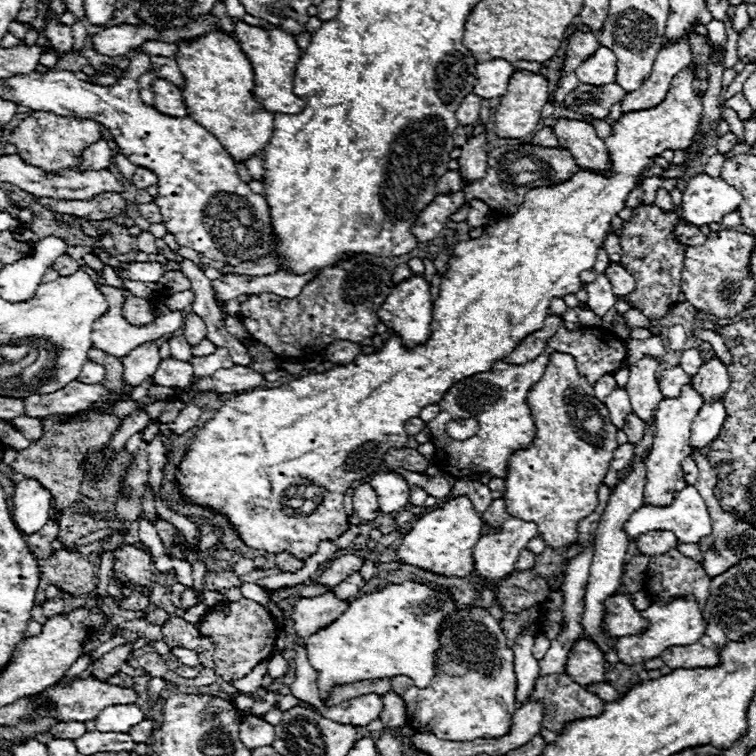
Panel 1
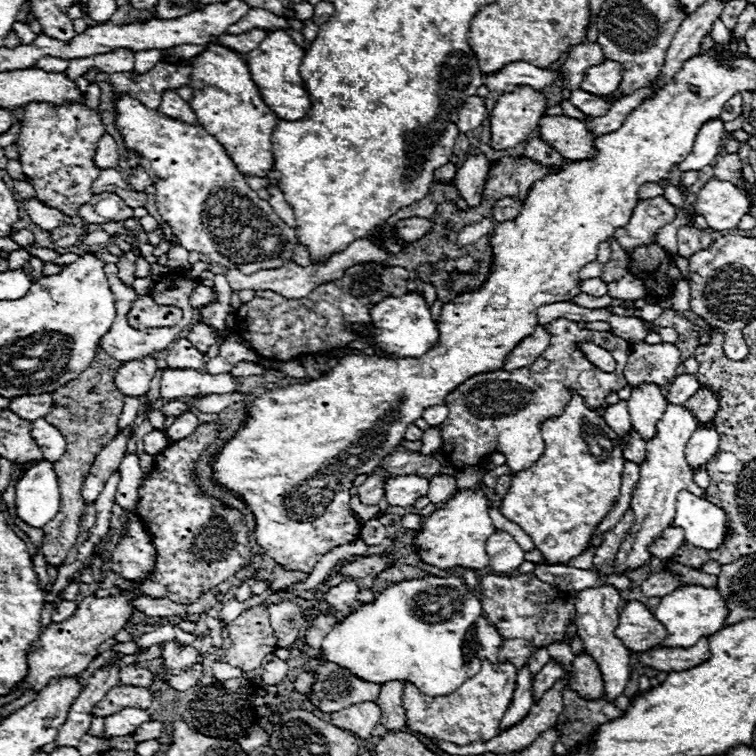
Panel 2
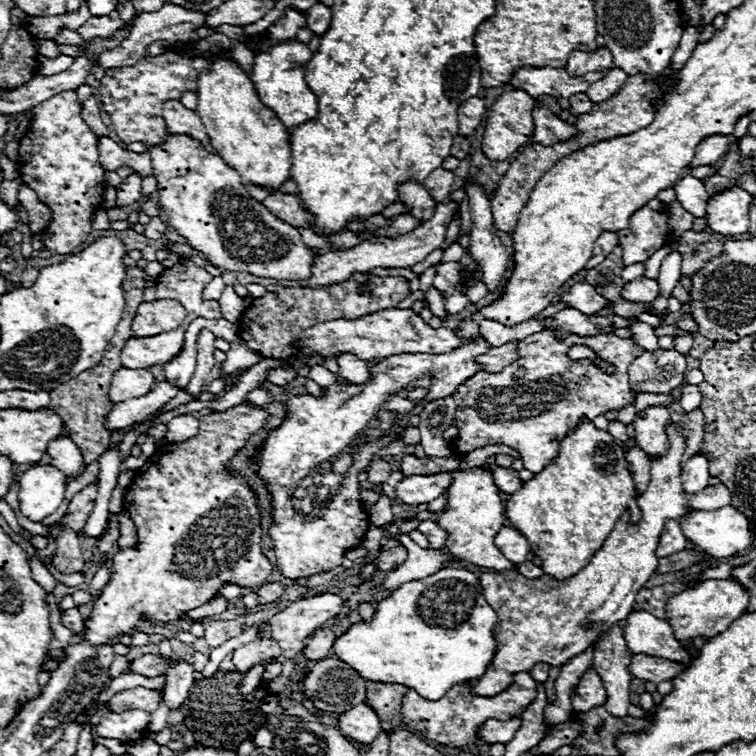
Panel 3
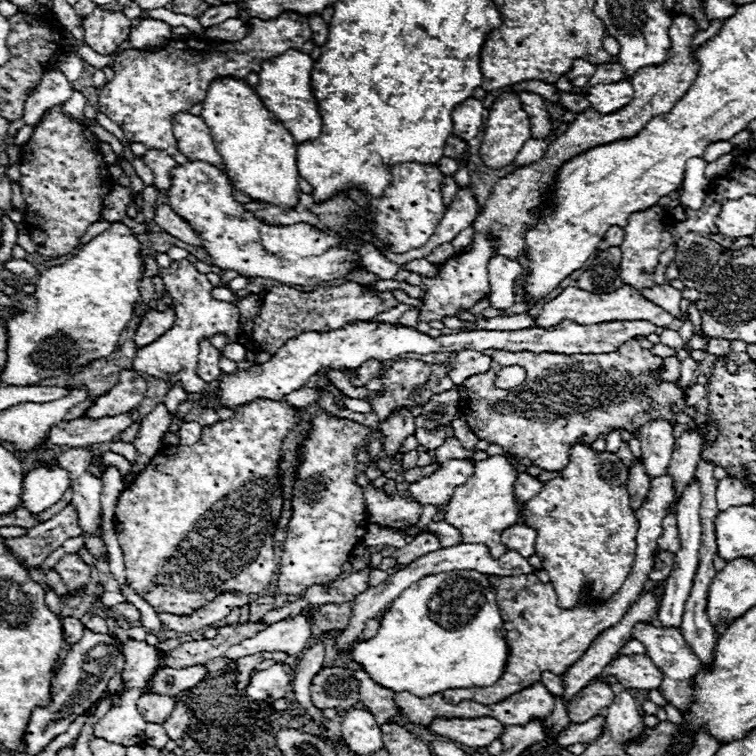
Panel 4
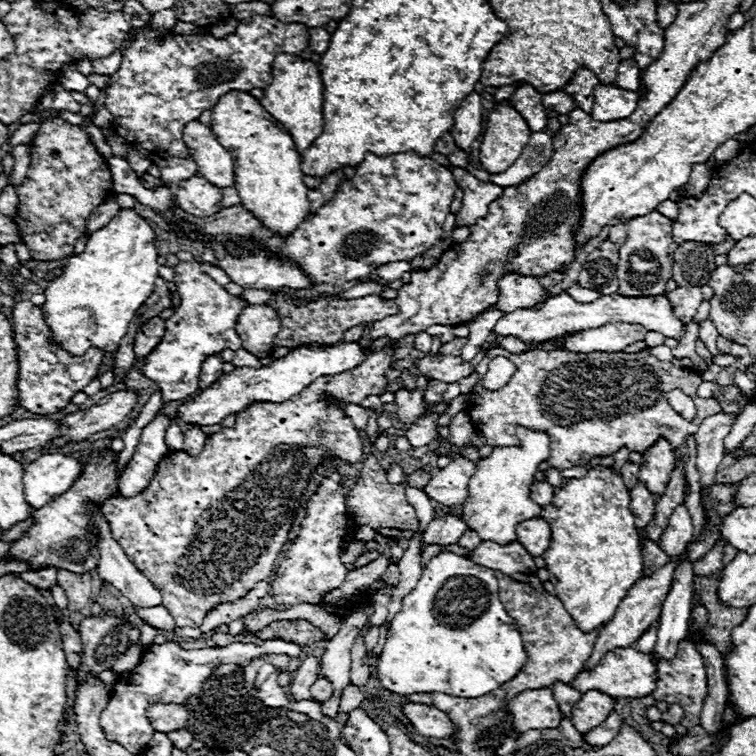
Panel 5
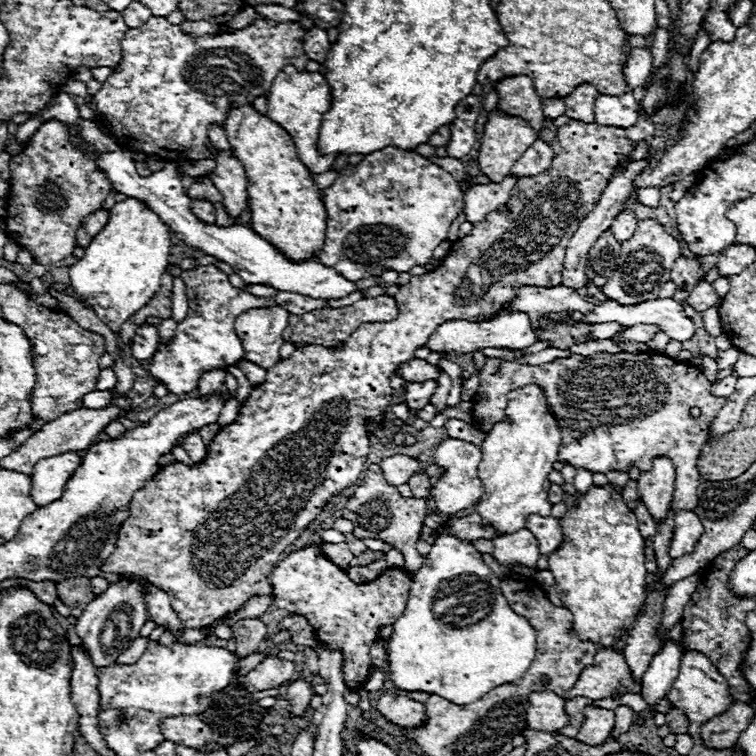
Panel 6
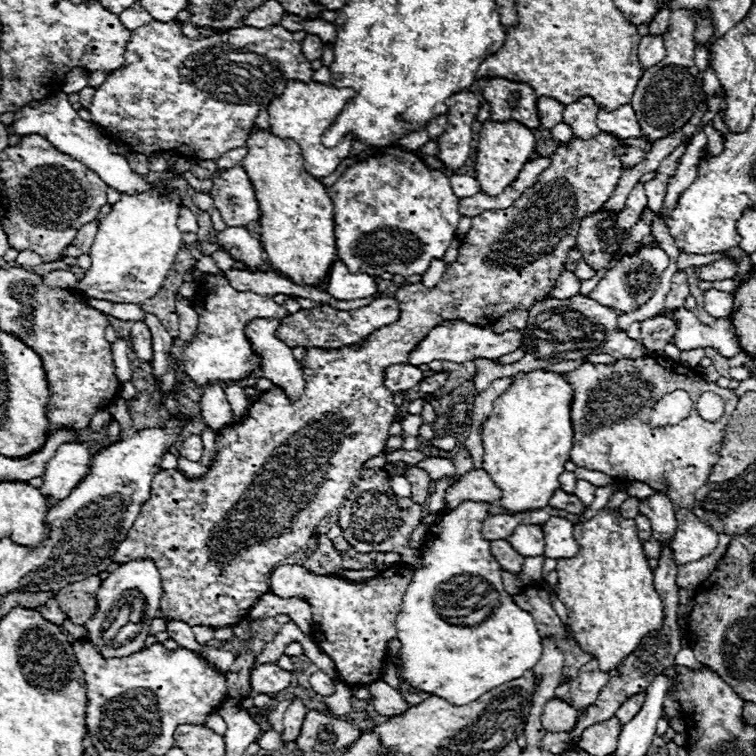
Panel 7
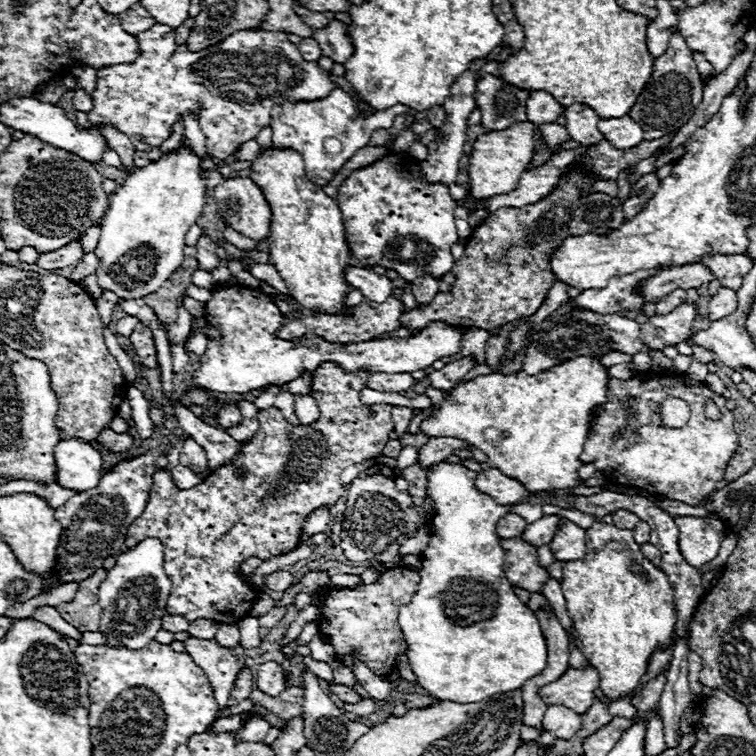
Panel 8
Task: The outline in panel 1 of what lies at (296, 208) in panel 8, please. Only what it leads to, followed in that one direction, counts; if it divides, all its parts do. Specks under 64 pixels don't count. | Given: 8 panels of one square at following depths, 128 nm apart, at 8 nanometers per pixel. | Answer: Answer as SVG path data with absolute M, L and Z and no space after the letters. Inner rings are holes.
M214 30L214 34L206 34L198 38L198 42L178 42L178 52L174 54L174 60L178 62L180 74L184 76L184 88L182 88L182 98L186 102L188 116L192 116L200 126L206 126L210 134L226 146L226 150L232 154L234 160L244 162L246 158L254 156L268 144L272 136L272 126L274 126L274 114L264 110L252 96L254 88L254 72L250 66L250 60L242 52L240 44L232 34L226 34L222 30Z

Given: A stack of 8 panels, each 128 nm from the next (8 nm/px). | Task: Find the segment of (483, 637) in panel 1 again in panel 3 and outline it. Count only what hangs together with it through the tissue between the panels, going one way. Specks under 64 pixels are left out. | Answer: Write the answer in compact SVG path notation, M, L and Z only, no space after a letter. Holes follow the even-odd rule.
M514 674L514 686L502 690L502 694L496 694L494 698L482 698L472 694L472 682L464 682L454 686L444 698L440 700L426 700L414 690L408 690L408 694L402 698L402 718L404 724L412 730L422 732L426 738L436 740L440 744L448 746L476 746L478 736L476 730L482 726L486 720L496 718L496 720L508 720L514 714L520 714L526 710L526 706L534 700L536 696L536 682L530 678L530 674Z

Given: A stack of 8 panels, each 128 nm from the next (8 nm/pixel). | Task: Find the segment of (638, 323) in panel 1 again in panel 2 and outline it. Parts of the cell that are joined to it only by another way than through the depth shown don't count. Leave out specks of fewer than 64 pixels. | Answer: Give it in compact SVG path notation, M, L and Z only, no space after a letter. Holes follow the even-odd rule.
M646 322L646 326L648 326L652 332L658 332L658 334L660 334L660 338L662 338L664 342L672 342L672 344L676 344L676 340L678 340L678 334L676 334L676 330L674 330L674 328L654 326L652 322Z

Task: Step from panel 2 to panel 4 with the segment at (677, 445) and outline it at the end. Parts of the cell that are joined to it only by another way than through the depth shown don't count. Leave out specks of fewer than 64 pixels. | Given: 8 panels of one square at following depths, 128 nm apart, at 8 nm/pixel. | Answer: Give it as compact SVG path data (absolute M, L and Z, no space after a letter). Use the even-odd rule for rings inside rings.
M668 474L652 478L650 494L646 496L646 502L636 510L640 528L638 528L638 536L636 536L636 554L634 554L630 574L628 574L626 582L620 586L620 590L614 592L606 602L592 602L588 592L582 590L580 600L574 608L560 610L556 606L556 594L554 594L554 588L550 582L544 584L534 574L530 574L530 576L494 576L492 574L490 586L496 592L498 608L502 610L502 618L506 622L506 638L510 638L510 646L514 646L514 650L510 650L510 666L506 666L506 674L502 674L502 678L494 686L488 686L482 690L470 690L470 688L446 690L446 692L442 692L444 698L452 704L458 704L460 700L494 704L494 702L500 702L500 700L512 696L514 692L518 692L526 686L538 682L540 674L544 670L562 676L580 656L584 656L584 652L590 648L592 640L600 632L612 628L614 624L618 624L622 620L622 616L628 612L630 604L644 592L648 576L654 568L654 554L658 550L656 540L662 534L662 520L666 518L666 514L672 512L674 502L676 502L676 492L674 492L672 478ZM722 478L716 486L716 506L718 510L726 510L730 506L740 506L740 504L752 504L754 500L754 490L740 484L736 478Z

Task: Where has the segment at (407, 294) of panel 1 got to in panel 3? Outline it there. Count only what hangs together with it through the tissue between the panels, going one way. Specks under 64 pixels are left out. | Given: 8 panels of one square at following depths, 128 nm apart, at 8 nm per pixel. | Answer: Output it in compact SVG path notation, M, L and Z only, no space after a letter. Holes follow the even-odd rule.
M386 308L378 310L374 314L362 316L358 320L330 320L324 324L318 324L314 328L308 328L300 334L300 348L296 350L302 354L344 354L352 352L360 360L382 360L396 354L442 354L450 352L464 342L456 338L454 330L448 328L432 328L428 326L420 314L416 314L412 308Z

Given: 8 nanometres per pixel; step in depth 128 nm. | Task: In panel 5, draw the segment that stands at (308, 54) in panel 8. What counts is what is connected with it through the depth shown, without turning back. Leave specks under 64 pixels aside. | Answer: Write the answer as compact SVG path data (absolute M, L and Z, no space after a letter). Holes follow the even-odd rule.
M322 26L310 28L310 44L308 44L308 46L310 46L312 52L318 52L318 54L326 52L328 42L330 42L330 34L328 34Z

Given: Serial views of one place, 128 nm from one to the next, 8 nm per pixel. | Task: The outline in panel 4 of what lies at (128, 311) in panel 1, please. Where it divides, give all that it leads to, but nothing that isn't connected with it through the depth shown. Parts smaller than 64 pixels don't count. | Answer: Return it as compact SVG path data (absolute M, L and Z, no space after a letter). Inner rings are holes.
M166 306L164 312L158 310L148 310L142 318L142 322L138 324L134 342L138 348L154 342L156 338L160 338L166 330L170 330L170 326L174 324L176 318L176 308L174 306Z

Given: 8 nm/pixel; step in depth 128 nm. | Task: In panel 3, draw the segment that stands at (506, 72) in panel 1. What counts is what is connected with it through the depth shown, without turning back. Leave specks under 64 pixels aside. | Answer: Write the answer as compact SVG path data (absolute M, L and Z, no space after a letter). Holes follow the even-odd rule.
M518 68L514 72L514 78L510 78L508 84L514 88L526 90L530 96L550 94L556 98L570 98L578 92L586 92L590 82L596 82L602 78L604 72L586 74L582 78L570 78L564 68Z

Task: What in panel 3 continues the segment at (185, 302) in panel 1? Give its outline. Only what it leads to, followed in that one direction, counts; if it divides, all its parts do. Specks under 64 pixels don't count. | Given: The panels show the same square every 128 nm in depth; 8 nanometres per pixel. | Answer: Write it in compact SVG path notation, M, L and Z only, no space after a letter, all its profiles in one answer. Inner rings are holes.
M214 276L214 278L212 278L212 282L204 288L202 298L204 298L204 300L218 300L218 298L222 296L224 286L226 286L226 284L222 282L222 276Z

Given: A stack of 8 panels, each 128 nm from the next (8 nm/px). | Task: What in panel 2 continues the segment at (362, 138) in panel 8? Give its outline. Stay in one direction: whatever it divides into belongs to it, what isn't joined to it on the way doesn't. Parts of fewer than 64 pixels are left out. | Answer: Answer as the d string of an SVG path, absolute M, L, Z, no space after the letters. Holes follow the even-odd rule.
M270 32L264 38L264 42L260 42L260 46L254 48L252 52L244 54L244 58L260 90L260 96L278 118L300 120L306 116L306 112L310 110L310 98L308 98L308 92L304 90L304 82L298 72L298 66L304 58L304 50L296 46L286 32Z

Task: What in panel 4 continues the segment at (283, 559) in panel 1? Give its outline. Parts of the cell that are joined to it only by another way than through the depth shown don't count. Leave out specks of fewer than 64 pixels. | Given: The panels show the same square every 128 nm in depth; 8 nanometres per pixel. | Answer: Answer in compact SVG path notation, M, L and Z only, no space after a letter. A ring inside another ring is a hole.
M258 596L250 604L250 622L258 622L266 612L274 608L274 598L272 596Z

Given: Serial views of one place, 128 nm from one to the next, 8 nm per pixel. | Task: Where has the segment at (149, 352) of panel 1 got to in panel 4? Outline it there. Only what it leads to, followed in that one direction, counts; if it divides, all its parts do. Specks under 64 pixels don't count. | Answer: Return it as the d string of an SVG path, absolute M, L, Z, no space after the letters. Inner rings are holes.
M122 370L118 384L100 396L96 404L88 410L88 418L102 418L102 416L116 416L136 408L148 390L148 382L136 370Z

